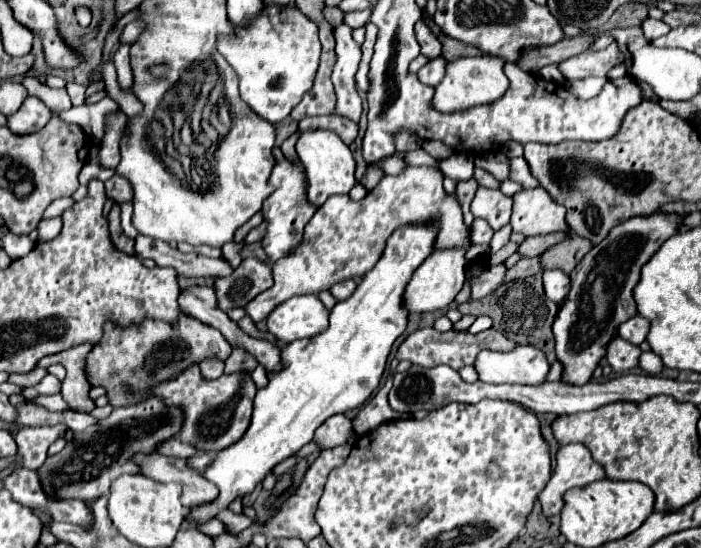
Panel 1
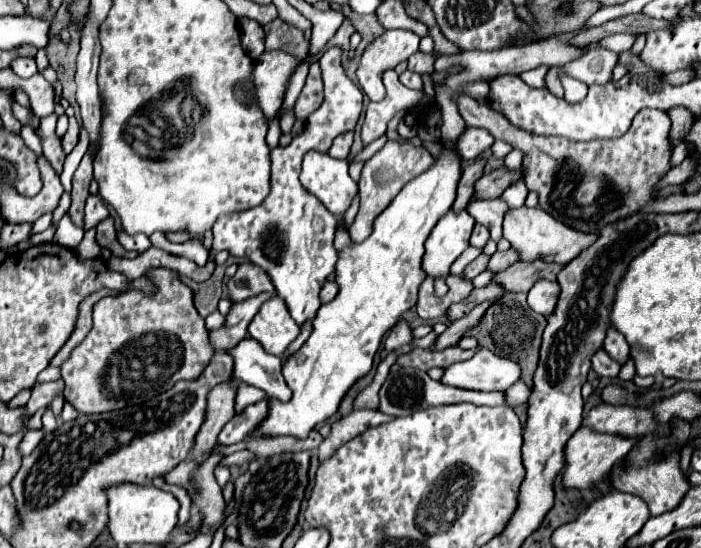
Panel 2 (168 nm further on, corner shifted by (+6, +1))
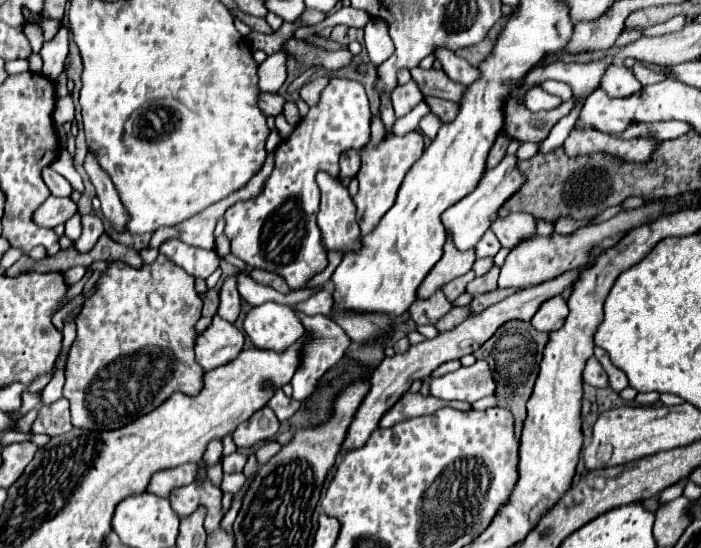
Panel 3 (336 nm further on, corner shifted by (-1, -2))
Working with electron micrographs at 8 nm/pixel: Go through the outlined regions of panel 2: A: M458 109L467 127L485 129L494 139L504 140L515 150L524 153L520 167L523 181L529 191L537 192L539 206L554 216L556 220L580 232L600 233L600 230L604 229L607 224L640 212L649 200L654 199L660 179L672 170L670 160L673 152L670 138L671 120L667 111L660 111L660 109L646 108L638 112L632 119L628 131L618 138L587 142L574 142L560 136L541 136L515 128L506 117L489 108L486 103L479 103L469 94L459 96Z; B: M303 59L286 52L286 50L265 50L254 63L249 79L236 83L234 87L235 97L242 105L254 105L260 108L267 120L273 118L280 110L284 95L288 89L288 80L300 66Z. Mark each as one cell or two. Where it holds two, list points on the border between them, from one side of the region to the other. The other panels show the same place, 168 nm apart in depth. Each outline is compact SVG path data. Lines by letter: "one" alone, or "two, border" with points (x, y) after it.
A: one
B: one

